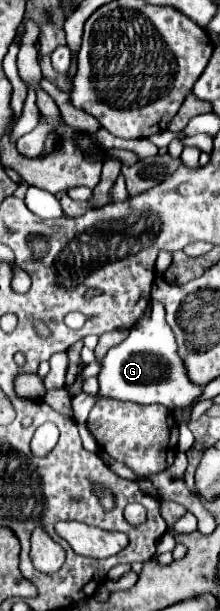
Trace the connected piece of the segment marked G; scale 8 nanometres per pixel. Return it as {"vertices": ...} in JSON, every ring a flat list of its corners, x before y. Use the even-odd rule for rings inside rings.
{"vertices":[[152,301,148,305,146,315,130,331,130,335,120,345,112,347,102,359,96,359,94,351,84,347,82,349,82,361,84,363,100,363,100,373,98,373,100,391,98,391,96,397,90,397,86,393,80,393,80,395,72,397,72,413,74,413,74,419,76,419,78,425,82,425,82,427,86,425,88,413,100,397,112,397,112,399,120,399,120,401,134,401,134,403,140,403,140,405,162,403,170,411,182,411,182,417,184,417,178,423,177,451,186,453,192,448,195,438,188,428,188,417,190,417,194,401,202,395,204,387,196,385,188,379,184,361,178,355,178,347,176,347,176,339,172,335,172,329,164,321,164,305,162,303]]}

